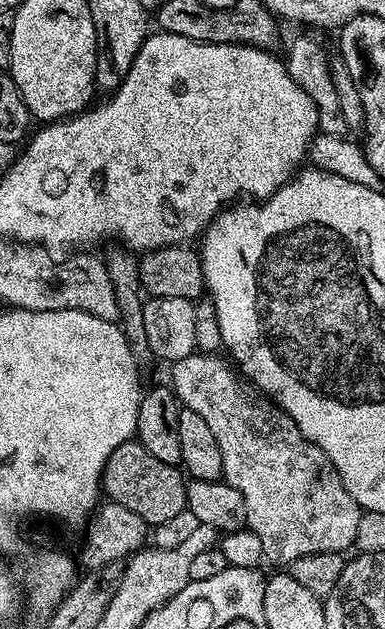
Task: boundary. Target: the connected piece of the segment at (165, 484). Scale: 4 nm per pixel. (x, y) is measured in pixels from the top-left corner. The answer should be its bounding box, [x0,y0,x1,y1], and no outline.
[102,441,186,525]

